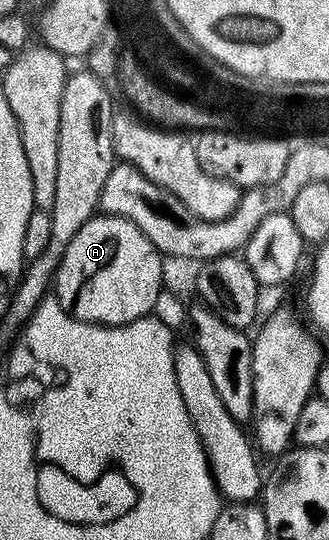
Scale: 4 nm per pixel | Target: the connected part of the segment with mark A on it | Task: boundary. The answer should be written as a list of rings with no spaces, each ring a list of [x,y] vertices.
[[[113,214],[93,216],[70,240],[56,269],[54,296],[61,308],[70,316],[95,326],[121,326],[139,318],[147,318],[164,290],[162,278],[163,257],[155,244],[150,241],[130,220],[115,218]]]

